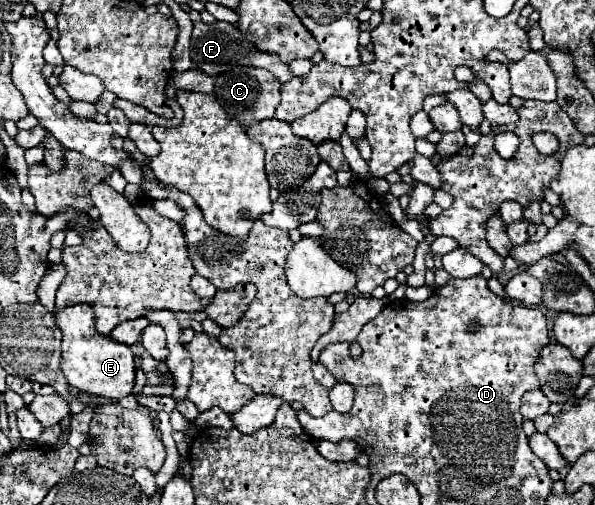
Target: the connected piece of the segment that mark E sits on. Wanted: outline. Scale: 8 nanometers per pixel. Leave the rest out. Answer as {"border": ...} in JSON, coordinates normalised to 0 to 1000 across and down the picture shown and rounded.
{"border":[[[146,602],[116,606],[92,618],[96,646],[106,657],[106,709],[103,733],[119,764],[136,776],[183,788],[190,796],[220,780],[227,760],[227,709],[217,685],[187,673],[183,665],[170,665],[160,653],[156,610]]]}

